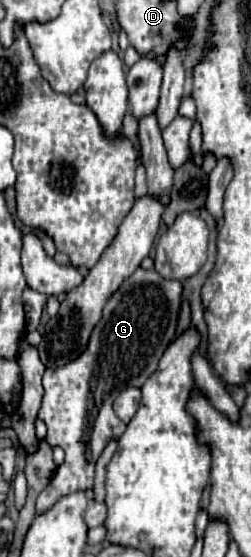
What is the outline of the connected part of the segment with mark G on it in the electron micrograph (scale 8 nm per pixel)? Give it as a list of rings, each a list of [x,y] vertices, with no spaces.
[[[138,269],[106,303],[102,321],[92,331],[86,351],[74,363],[66,363],[66,367],[58,371],[46,369],[42,379],[44,401],[40,419],[48,427],[46,441],[52,447],[62,447],[66,459],[56,469],[50,485],[40,493],[36,515],[52,509],[62,497],[92,487],[94,463],[102,455],[106,443],[117,440],[126,429],[112,411],[114,397],[128,387],[142,387],[156,371],[160,357],[174,339],[180,301],[180,281],[168,281],[154,269]]]

